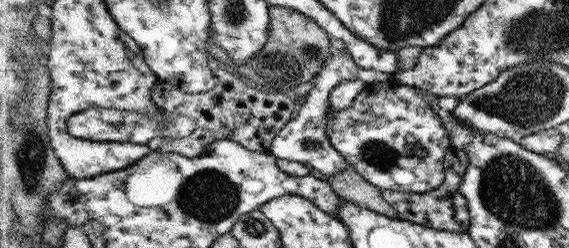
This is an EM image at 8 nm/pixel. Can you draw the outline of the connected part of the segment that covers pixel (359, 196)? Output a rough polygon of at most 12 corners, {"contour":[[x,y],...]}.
{"contour":[[351,165],[327,182],[339,197],[388,217],[397,211]]}

